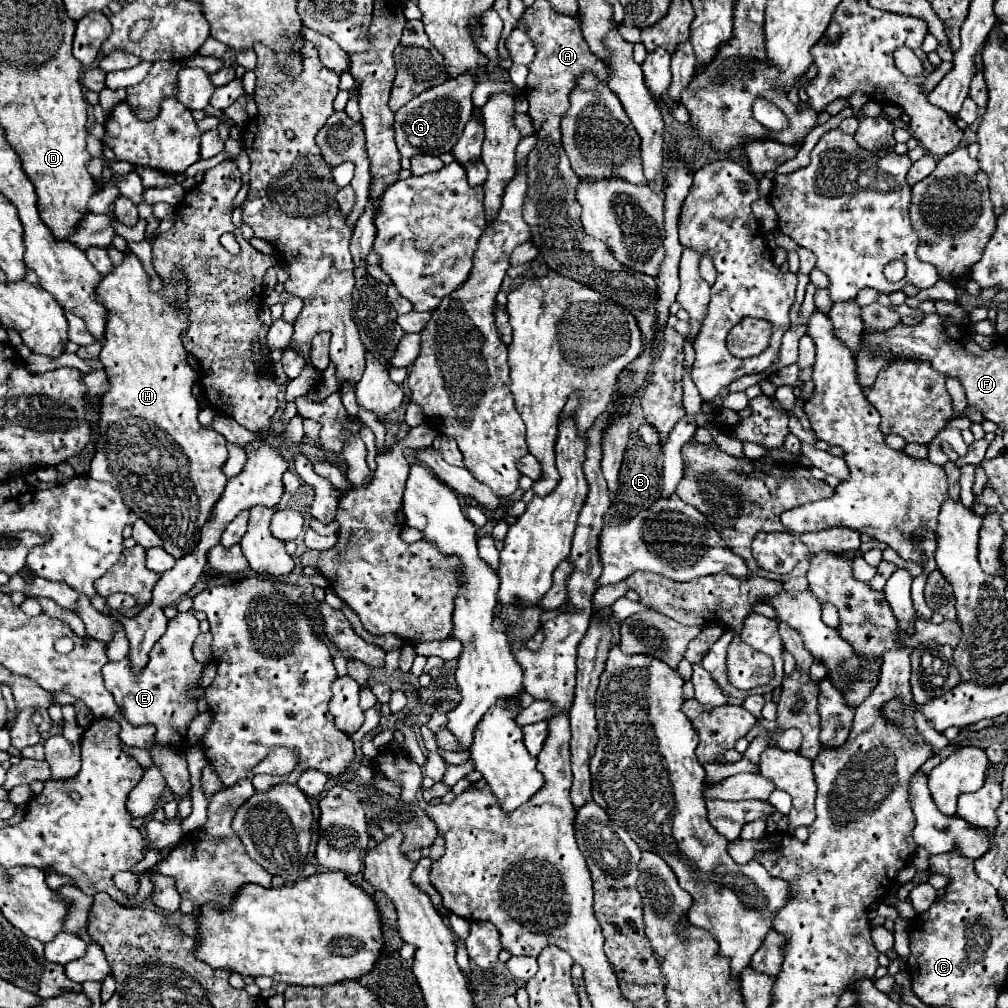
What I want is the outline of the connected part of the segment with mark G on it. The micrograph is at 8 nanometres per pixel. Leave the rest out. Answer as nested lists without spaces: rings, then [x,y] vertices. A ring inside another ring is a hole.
[[[460,75],[456,79],[448,79],[438,87],[430,87],[428,91],[416,95],[410,103],[396,111],[394,133],[396,145],[402,157],[412,159],[414,155],[442,155],[450,153],[458,143],[464,125],[472,117],[472,89],[476,87],[474,79],[468,75]]]

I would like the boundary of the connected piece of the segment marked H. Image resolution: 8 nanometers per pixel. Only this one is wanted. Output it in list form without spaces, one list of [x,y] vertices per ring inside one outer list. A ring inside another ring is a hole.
[[[126,255],[122,265],[114,267],[110,275],[102,277],[96,295],[98,301],[108,309],[106,323],[106,343],[100,353],[100,361],[110,377],[112,389],[102,397],[100,409],[100,439],[94,461],[90,465],[90,477],[98,481],[108,481],[120,491],[128,509],[144,519],[164,541],[164,549],[182,559],[198,545],[200,529],[212,519],[214,503],[220,499],[226,475],[222,471],[228,451],[226,439],[208,431],[198,423],[198,403],[192,395],[192,385],[196,381],[196,371],[186,359],[186,349],[182,345],[182,331],[188,327],[186,313],[170,305],[162,293],[152,293],[148,289],[148,275],[136,255]]]

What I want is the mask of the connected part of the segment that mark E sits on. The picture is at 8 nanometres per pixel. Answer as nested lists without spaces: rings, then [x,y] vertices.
[[[192,611],[180,613],[170,619],[166,633],[152,647],[150,661],[140,675],[134,675],[128,659],[118,663],[106,663],[102,667],[102,677],[106,689],[114,695],[118,707],[122,707],[122,715],[132,725],[154,725],[156,727],[156,743],[168,745],[172,749],[180,749],[186,743],[186,727],[198,715],[194,699],[186,697],[188,687],[198,687],[204,665],[200,665],[192,655],[192,643],[198,637],[198,619]]]

